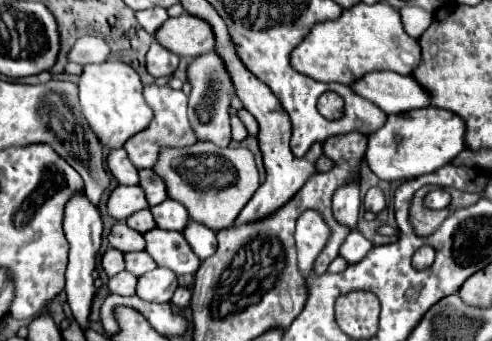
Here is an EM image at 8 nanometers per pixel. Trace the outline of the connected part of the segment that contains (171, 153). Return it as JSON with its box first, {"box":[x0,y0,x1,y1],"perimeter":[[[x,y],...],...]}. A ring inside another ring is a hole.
{"box":[155,142,259,228],"perimeter":[[[211,142],[161,150],[155,172],[165,178],[169,198],[181,202],[189,210],[191,220],[211,228],[231,226],[259,188],[257,166],[247,148],[219,148]]]}

